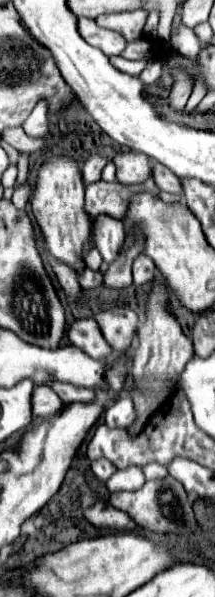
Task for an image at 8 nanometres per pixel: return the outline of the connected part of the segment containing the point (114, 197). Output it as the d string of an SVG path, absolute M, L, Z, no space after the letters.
M149 179L143 185L121 185L121 183L95 181L87 185L85 211L91 219L99 215L121 219L123 211L127 209L127 195L131 195L131 191L151 191L153 195L157 195L157 187Z

